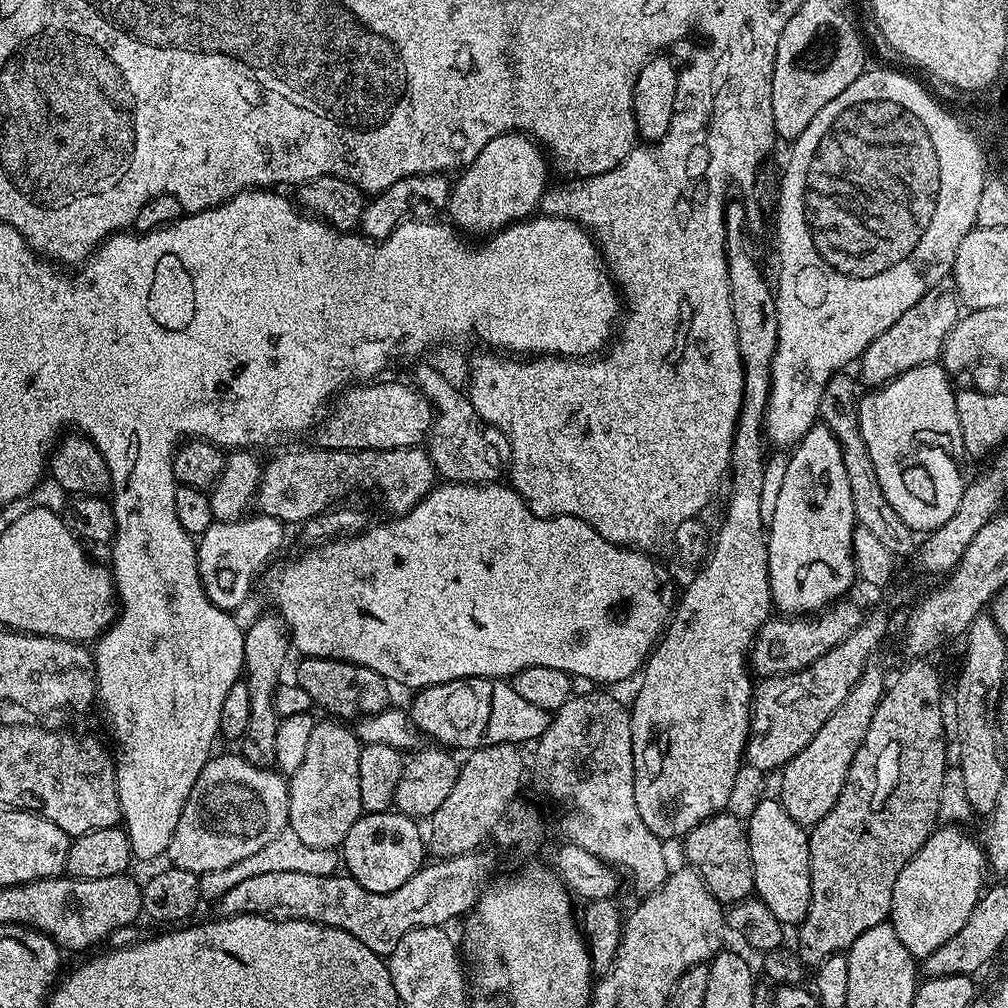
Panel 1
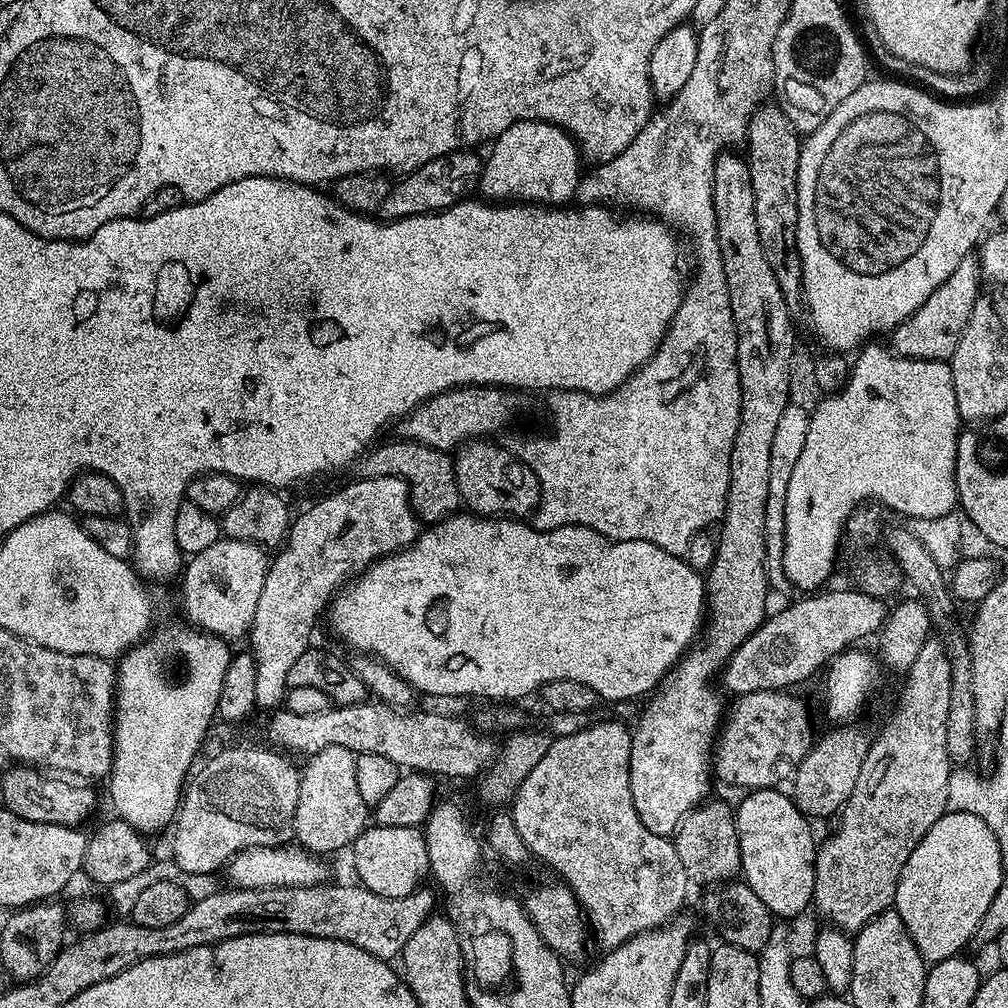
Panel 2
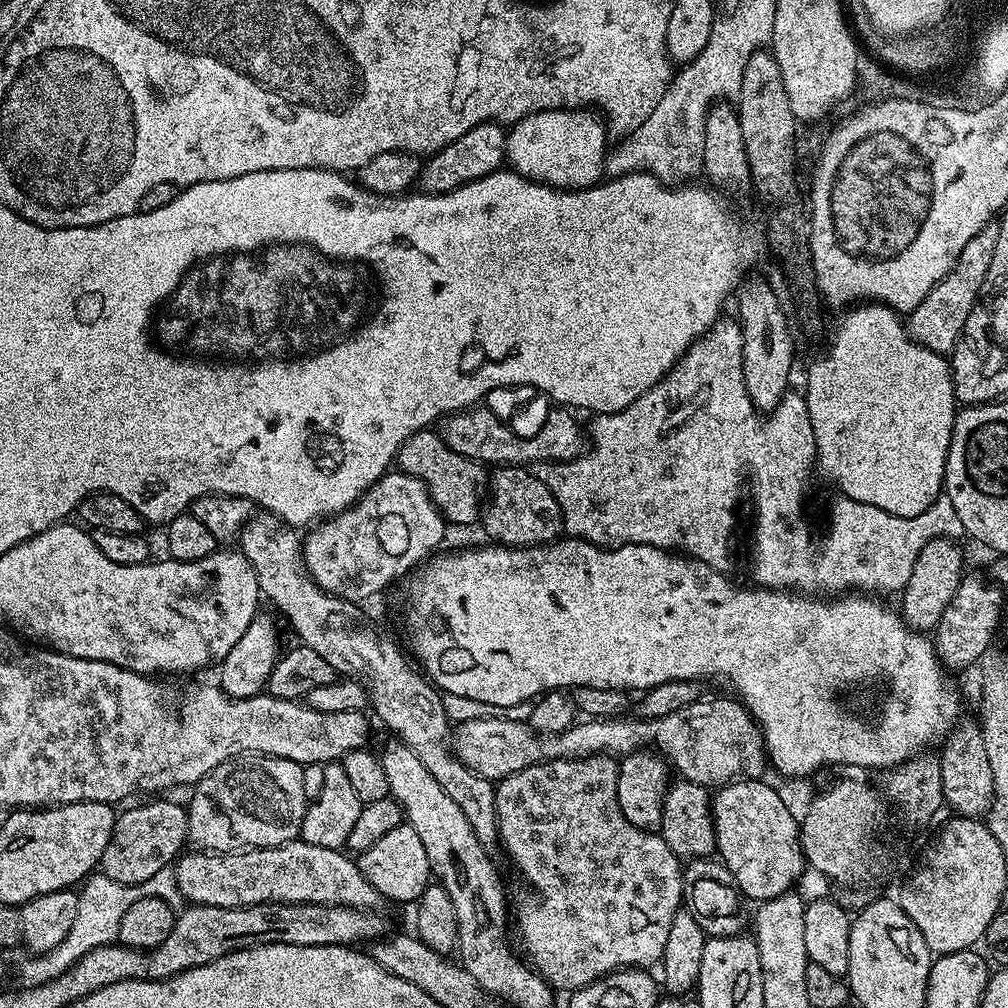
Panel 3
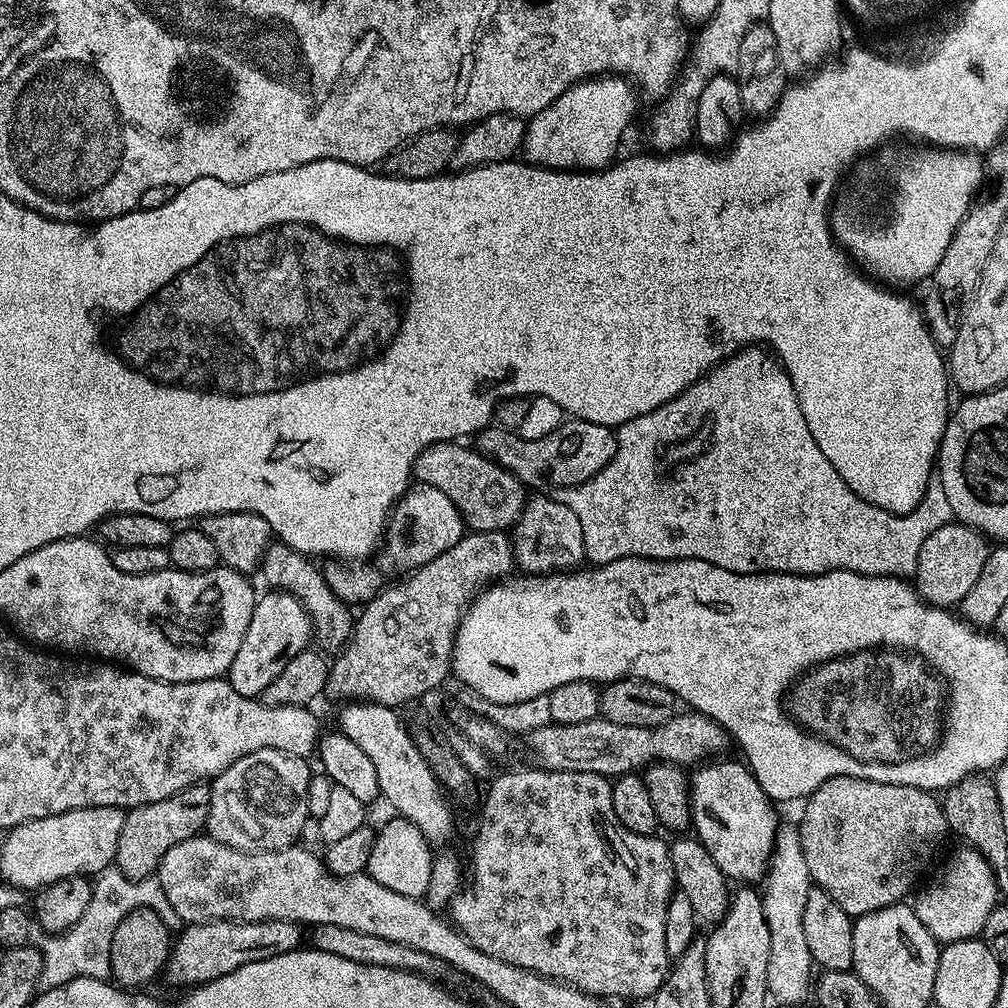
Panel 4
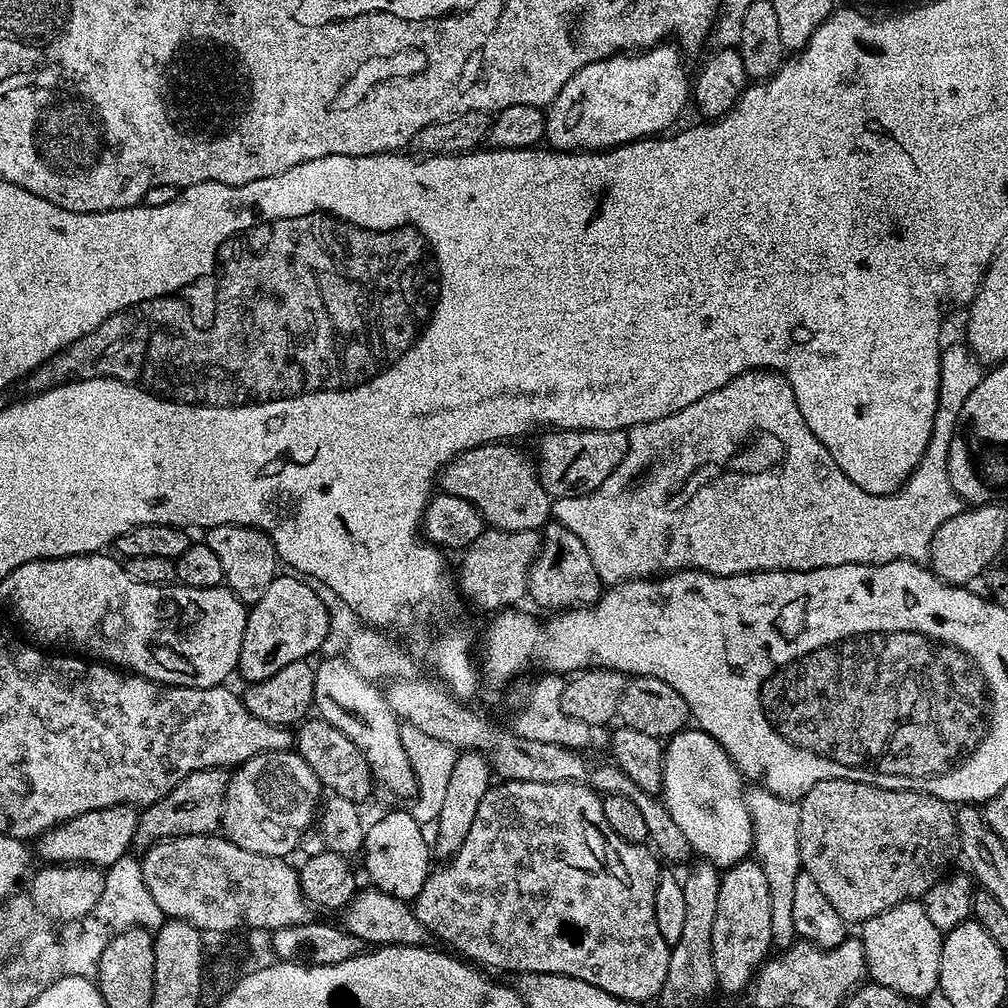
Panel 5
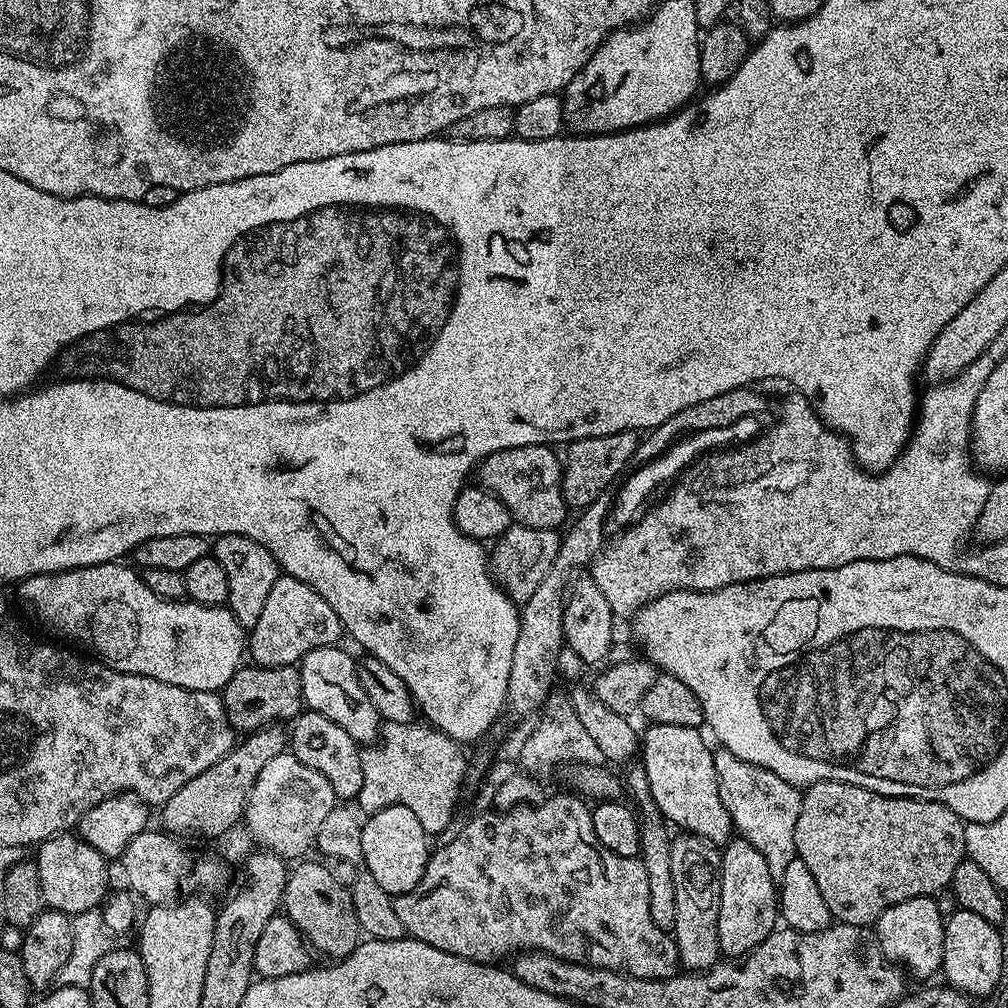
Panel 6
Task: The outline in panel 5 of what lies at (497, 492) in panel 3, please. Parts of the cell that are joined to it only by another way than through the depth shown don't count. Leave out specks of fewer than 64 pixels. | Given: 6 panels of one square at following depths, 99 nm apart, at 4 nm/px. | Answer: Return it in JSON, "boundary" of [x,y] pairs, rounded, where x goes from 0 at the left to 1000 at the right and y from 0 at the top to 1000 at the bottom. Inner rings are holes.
{"boundary":[[[545,518],[540,521],[536,534],[536,549],[524,563],[524,591],[532,594],[544,605],[563,605],[564,603],[581,603],[591,598],[597,590],[597,580],[593,573],[593,565],[589,565],[589,558],[585,558],[585,550],[581,542],[577,542],[577,534],[566,528],[558,520]]]}

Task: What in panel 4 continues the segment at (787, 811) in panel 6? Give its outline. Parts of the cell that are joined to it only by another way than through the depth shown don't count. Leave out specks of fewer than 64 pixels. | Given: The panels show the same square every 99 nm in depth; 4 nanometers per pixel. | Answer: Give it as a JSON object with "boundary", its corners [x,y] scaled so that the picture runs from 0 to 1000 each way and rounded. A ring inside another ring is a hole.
{"boundary":[[[775,816],[770,822],[770,838],[756,877],[756,903],[760,907],[760,919],[764,919],[762,987],[774,996],[794,996],[801,988],[803,991],[808,976],[806,947],[800,939],[800,926],[796,924],[796,903],[800,903],[800,890],[807,880],[804,859],[800,859],[800,847],[796,847],[793,820],[789,816]]]}

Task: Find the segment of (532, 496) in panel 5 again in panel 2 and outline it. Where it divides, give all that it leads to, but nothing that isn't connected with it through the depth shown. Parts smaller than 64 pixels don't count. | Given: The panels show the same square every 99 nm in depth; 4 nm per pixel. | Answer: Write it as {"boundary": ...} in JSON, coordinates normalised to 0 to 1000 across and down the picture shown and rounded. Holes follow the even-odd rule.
{"boundary":[[[392,436],[386,440],[374,439],[372,443],[356,453],[351,461],[352,471],[357,474],[390,472],[402,476],[405,480],[405,494],[409,507],[418,517],[432,518],[453,511],[457,507],[458,497],[448,461],[449,453],[445,449],[436,448],[434,444],[410,437]]]}

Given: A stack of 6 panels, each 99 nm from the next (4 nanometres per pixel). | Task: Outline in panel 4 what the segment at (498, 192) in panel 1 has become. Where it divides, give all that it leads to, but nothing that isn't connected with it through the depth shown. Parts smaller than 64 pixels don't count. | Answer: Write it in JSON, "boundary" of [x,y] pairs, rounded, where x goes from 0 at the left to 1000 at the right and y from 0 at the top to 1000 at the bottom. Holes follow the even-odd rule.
{"boundary":[[[606,73],[567,83],[557,95],[548,97],[542,109],[523,120],[520,129],[519,158],[525,163],[533,163],[535,167],[576,171],[589,171],[604,166],[612,158],[611,150],[615,147],[615,138],[618,137],[619,130],[626,125],[627,118],[631,115],[631,95],[633,96],[632,88],[622,78]]]}

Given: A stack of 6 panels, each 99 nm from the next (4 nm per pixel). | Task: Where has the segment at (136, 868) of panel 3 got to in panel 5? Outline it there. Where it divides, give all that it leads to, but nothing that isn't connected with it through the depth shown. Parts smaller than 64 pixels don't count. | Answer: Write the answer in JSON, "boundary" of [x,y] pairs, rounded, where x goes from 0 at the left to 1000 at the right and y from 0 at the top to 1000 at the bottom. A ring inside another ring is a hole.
{"boundary":[[[221,762],[196,764],[186,770],[169,788],[146,799],[135,814],[134,840],[146,843],[160,833],[172,833],[174,829],[205,829],[219,820],[222,813],[222,789],[228,770]]]}

